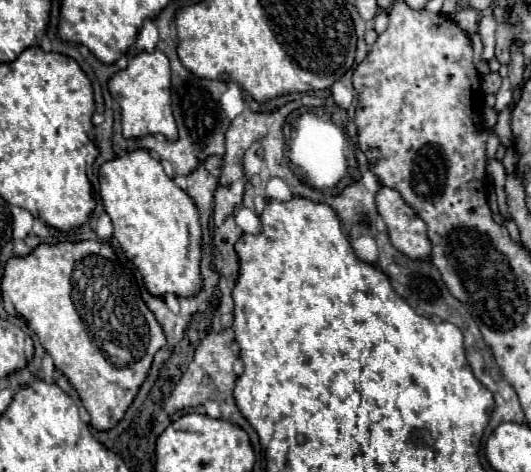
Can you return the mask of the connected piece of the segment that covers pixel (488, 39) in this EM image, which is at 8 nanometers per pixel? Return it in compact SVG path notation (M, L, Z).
M483 16L479 20L479 36L483 40L483 62L489 62L493 58L495 52L495 30L497 30L497 22L491 16Z

